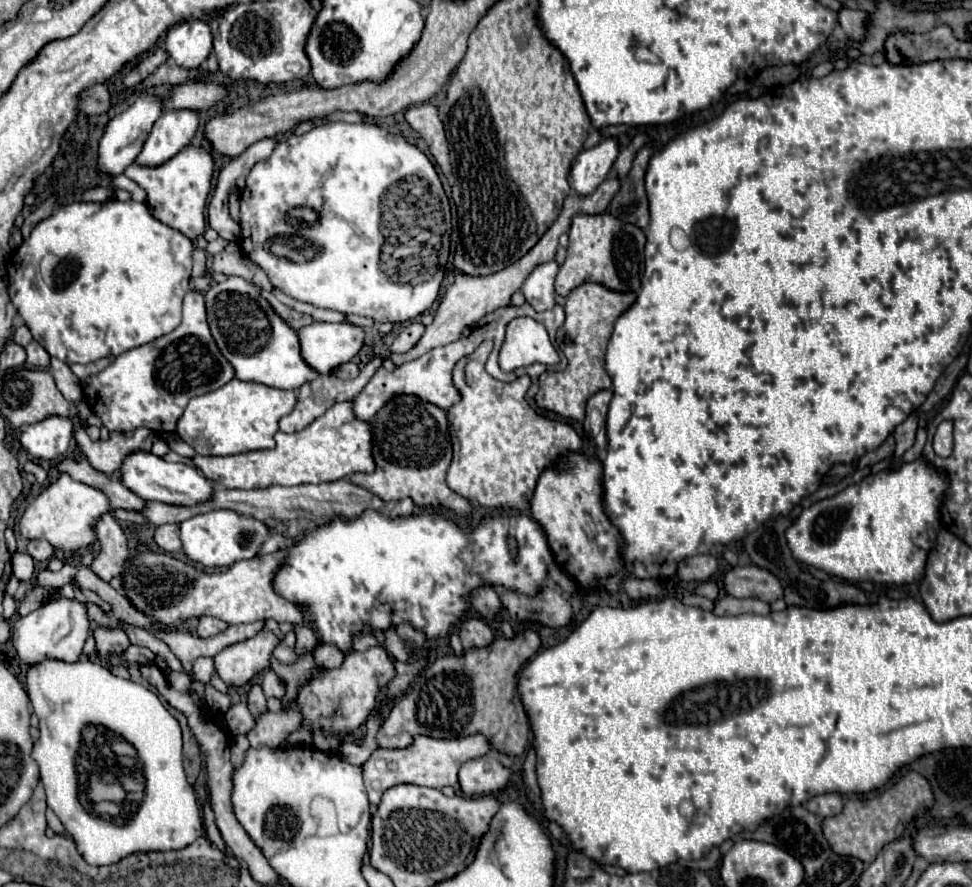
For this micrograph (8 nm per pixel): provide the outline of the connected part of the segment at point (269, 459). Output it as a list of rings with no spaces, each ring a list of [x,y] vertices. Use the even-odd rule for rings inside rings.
[[[352,401],[336,403],[332,405],[322,417],[318,417],[314,423],[304,427],[296,433],[276,433],[276,447],[264,449],[264,451],[248,451],[240,455],[228,455],[228,457],[194,457],[194,465],[204,471],[204,475],[212,481],[216,481],[220,487],[226,489],[262,489],[268,485],[302,485],[302,483],[324,483],[324,481],[338,481],[346,475],[364,471],[372,473],[376,471],[376,463],[372,457],[372,421],[362,421],[354,415]]]

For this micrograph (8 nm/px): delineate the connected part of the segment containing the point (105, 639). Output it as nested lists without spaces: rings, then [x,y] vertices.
[[[102,627],[94,629],[94,639],[96,639],[98,653],[102,653],[102,655],[106,655],[106,653],[120,655],[130,645],[124,631],[108,631],[108,629],[102,629]]]

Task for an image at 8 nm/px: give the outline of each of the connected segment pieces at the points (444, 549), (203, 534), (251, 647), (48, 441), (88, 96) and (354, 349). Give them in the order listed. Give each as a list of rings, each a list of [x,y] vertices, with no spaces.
[[[366,511],[362,517],[358,517],[354,521],[334,521],[334,523],[328,523],[324,527],[318,527],[316,531],[306,529],[304,541],[296,543],[288,549],[288,559],[284,561],[284,565],[276,573],[274,585],[276,585],[280,595],[284,595],[286,599],[290,599],[290,601],[294,601],[294,603],[298,603],[306,609],[306,617],[310,617],[316,623],[316,629],[318,629],[318,635],[320,635],[322,643],[338,645],[342,651],[350,653],[352,651],[350,637],[358,635],[362,631],[362,625],[370,625],[370,627],[378,627],[378,629],[386,631],[388,627],[396,627],[400,623],[412,623],[414,627],[424,629],[424,633],[428,637],[446,635],[456,621],[462,621],[466,617],[466,611],[468,611],[468,603],[464,601],[466,593],[470,593],[472,589],[482,587],[482,585],[502,585],[502,587],[512,589],[512,591],[522,591],[522,593],[528,593],[528,595],[534,595],[548,581],[546,567],[550,563],[552,563],[552,551],[548,547],[546,535],[542,533],[540,525],[532,517],[528,517],[526,513],[514,513],[514,515],[500,515],[500,517],[484,519],[478,527],[462,531],[450,519],[434,517],[434,515],[426,515],[426,513],[418,515],[418,517],[412,515],[412,517],[406,517],[406,519],[388,519],[388,515],[382,515],[382,513],[376,513],[376,511]]]
[[[214,509],[210,513],[200,513],[180,523],[180,539],[184,553],[206,567],[230,567],[236,561],[252,559],[258,555],[268,535],[274,533],[284,535],[286,531],[288,531],[288,523],[284,521],[276,525],[268,525],[260,519],[238,515],[236,511],[230,509]]]
[[[264,627],[258,635],[220,651],[214,657],[216,673],[228,685],[244,685],[266,665],[270,667],[272,651],[280,645],[280,641],[282,639],[278,639],[274,631]]]
[[[50,415],[38,423],[28,425],[20,443],[32,459],[56,459],[64,455],[74,437],[74,423],[68,417]]]
[[[94,85],[80,97],[80,109],[88,115],[108,113],[110,105],[110,89],[106,85]]]
[[[316,321],[316,323],[308,325],[308,327],[302,327],[298,331],[298,337],[300,337],[302,357],[318,373],[330,373],[338,365],[348,363],[354,355],[358,355],[358,351],[364,345],[364,329],[358,327],[358,325],[352,325],[352,323],[324,323],[324,321]]]

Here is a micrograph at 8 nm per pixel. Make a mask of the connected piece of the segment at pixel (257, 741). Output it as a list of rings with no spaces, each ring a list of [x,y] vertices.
[[[296,709],[280,711],[280,713],[262,713],[256,717],[256,725],[252,727],[248,739],[254,749],[258,747],[276,747],[286,741],[286,737],[300,727],[300,715]]]

